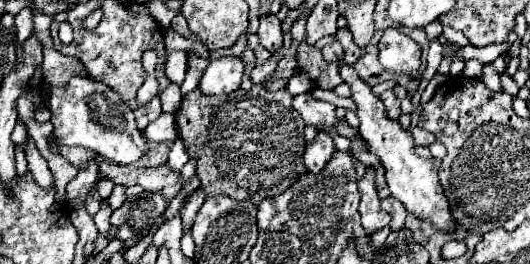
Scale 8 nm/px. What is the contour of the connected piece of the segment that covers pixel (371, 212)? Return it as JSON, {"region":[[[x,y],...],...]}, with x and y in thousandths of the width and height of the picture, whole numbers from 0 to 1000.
{"region":[[[692,636],[692,659],[681,674],[681,689],[677,689],[677,727],[681,727],[677,803],[681,803],[685,864],[689,864],[696,886],[704,886],[704,879],[726,864],[726,856],[734,856],[738,818],[719,795],[715,742],[711,742],[711,720],[708,720],[704,636]]]}

